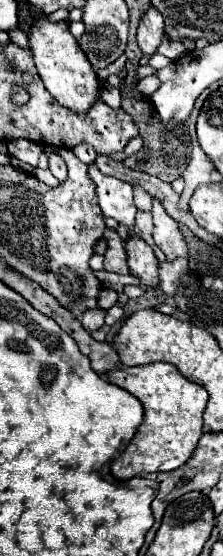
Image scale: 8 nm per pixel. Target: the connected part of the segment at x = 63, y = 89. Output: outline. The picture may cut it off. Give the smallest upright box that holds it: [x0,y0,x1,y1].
[29,16,99,112]

